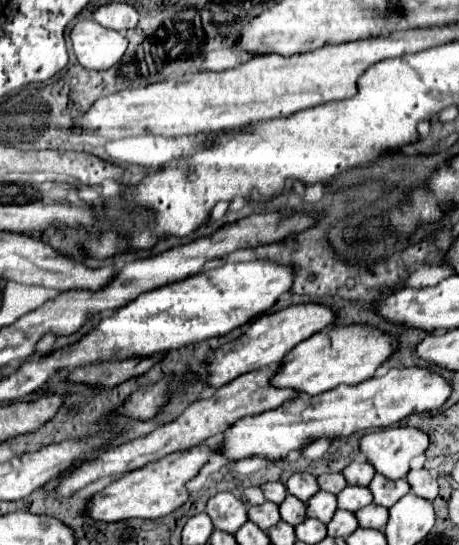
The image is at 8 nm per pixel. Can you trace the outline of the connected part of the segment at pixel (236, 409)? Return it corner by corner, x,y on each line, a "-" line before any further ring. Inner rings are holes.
273,364
273,366
267,366
267,368
255,370
255,372
247,372
239,378
231,380
229,384
217,388
211,396
193,402
177,420
173,420
167,426
161,426
161,428
153,430
149,436
137,438
133,442
115,446
115,448
107,448
97,458
81,462
77,468
73,468
69,472
69,476
61,478
61,484
57,486
57,492
61,496
71,496
73,492
77,491
81,491
82,494
82,490
87,484
95,482
101,476
141,468
149,462
165,458
167,454
171,454
175,450
185,450
185,448
197,446
197,444
201,444
201,442
205,442
213,436
223,434
227,428
231,428
231,424
235,424
243,416
257,416
259,412
267,412
271,408
277,408
279,404
291,400
291,396
299,394
299,392
291,392
291,388
271,388
271,376
275,376
275,372
279,372
279,368
281,368
281,364

